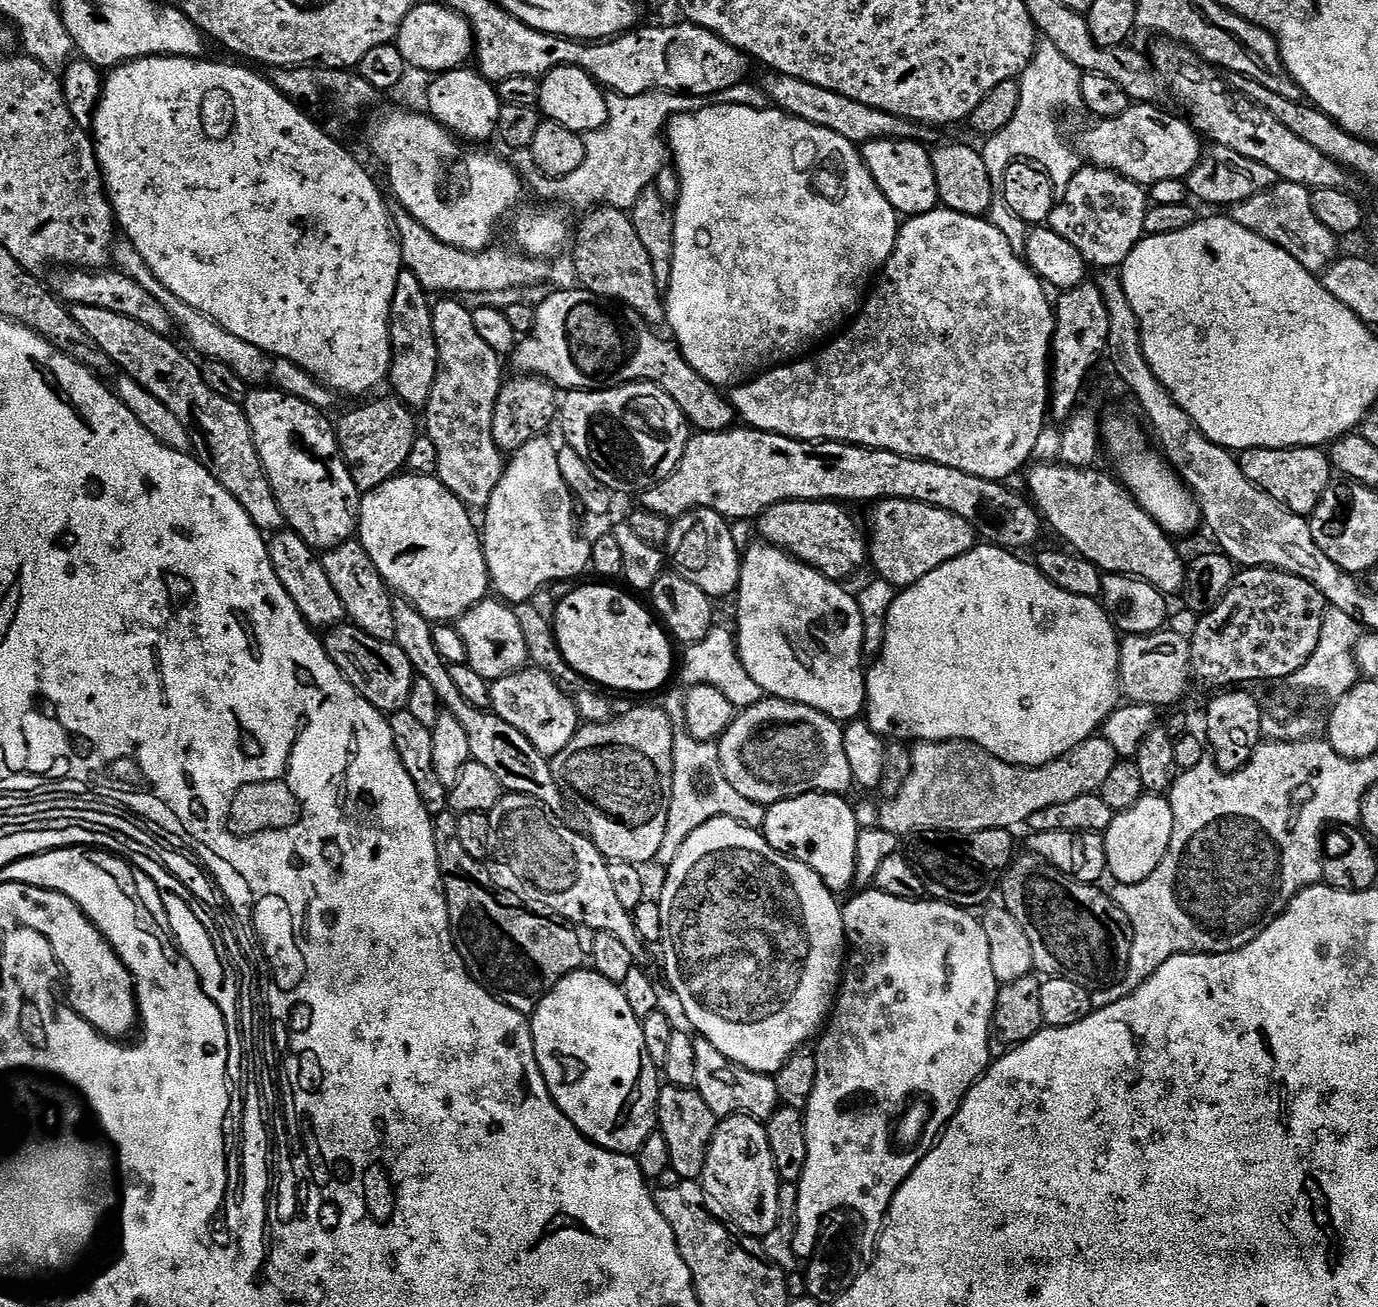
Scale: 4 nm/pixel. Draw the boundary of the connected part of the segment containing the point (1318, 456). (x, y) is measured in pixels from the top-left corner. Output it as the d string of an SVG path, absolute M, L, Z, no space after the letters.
M1248 448L1239 453L1240 469L1254 486L1258 486L1287 512L1311 517L1322 494L1334 480L1329 453L1319 448Z

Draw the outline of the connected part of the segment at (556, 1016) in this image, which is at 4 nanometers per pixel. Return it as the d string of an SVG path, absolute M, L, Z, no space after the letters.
M577 970L571 972L569 976L563 976L561 980L547 994L539 997L540 1005L536 1008L536 1013L531 1013L530 1023L532 1026L532 1041L534 1042L534 1054L540 1067L542 1078L550 1090L552 1100L562 1110L566 1118L581 1132L590 1143L605 1148L611 1152L617 1152L623 1156L631 1156L639 1153L640 1147L646 1142L646 1138L654 1131L657 1131L658 1121L656 1119L656 1100L660 1096L662 1087L661 1077L658 1075L657 1065L651 1063L644 1054L644 1039L642 1038L642 1020L636 1017L626 1000L623 987L607 980L601 972L595 970Z

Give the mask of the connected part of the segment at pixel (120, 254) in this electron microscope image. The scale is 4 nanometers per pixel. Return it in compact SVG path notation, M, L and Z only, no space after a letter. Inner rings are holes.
M124 238L121 241L121 244L119 241L114 248L115 267L124 275L129 276L134 282L138 282L138 286L150 290L150 294L154 294L154 298L158 298L158 302L162 302L162 306L166 306L166 310L172 315L173 325L179 331L180 328L184 331L184 336L188 339L189 344L187 344L187 347L197 357L204 360L217 360L222 362L222 366L230 366L230 370L234 370L234 374L238 374L238 378L242 378L245 384L249 386L263 385L269 379L270 360L261 348L250 346L250 342L242 342L242 338L230 334L230 330L226 330L221 324L214 322L214 318L194 310L174 294L170 294L170 290L166 290L166 286L162 286L162 282L158 282L158 278L152 273L150 266L146 266L142 254L138 254L138 250L132 245L131 240Z

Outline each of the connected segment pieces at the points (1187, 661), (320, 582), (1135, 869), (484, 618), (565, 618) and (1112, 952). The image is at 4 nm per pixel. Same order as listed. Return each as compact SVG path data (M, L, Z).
M1161 630L1145 636L1125 635L1120 642L1120 691L1131 703L1150 704L1157 710L1163 710L1167 704L1176 704L1188 688L1192 670L1192 646L1187 635L1180 632Z
M281 530L271 533L268 553L274 566L274 574L278 574L278 582L282 582L286 594L290 594L294 606L298 606L308 625L316 630L327 630L345 623L342 598L334 594L334 586L330 586L330 578L326 578L326 570L320 564L320 556L297 532Z
M1164 794L1141 796L1140 801L1125 812L1115 813L1107 832L1103 833L1107 875L1113 876L1116 884L1137 884L1150 878L1150 874L1158 870L1158 862L1166 858L1166 850L1173 834L1174 810L1171 799Z
M485 598L455 621L454 627L466 644L468 664L489 682L521 671L529 663L526 638L518 626L515 607L499 598Z
M596 582L585 588L576 588L568 597L555 605L554 627L566 662L576 672L581 672L593 685L605 684L620 692L656 692L668 680L672 672L672 648L670 637L654 619L647 607L639 604L635 595L619 592L611 583Z
M1017 855L1008 865L998 888L1001 893L1004 891L1003 907L1010 914L1014 914L1014 918L1018 918L1022 930L1026 930L1026 938L1030 938L1030 950L1034 950L1035 971L1048 978L1057 976L1070 982L1078 982L1089 990L1120 983L1130 962L1132 945L1132 923L1127 914L1116 905L1116 901L1107 891L1103 892L1103 887L1083 884L1059 872L1038 856L1023 855Z

